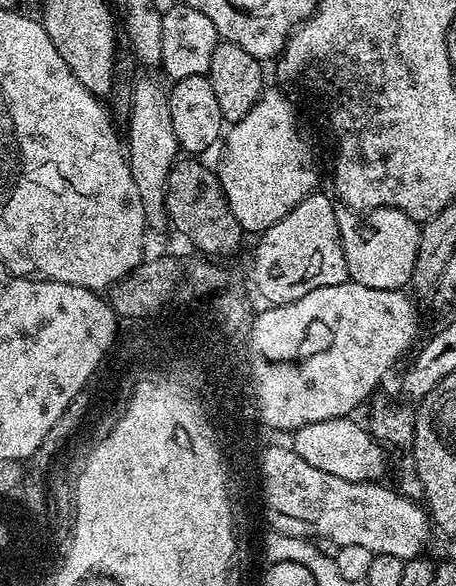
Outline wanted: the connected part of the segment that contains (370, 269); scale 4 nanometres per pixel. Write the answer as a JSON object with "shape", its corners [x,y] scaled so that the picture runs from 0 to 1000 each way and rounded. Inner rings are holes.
{"shape":[[[748,348],[739,352],[739,381],[772,480],[833,495],[888,495],[897,488],[923,401],[923,386],[908,372],[866,355],[831,355],[798,365]]]}

